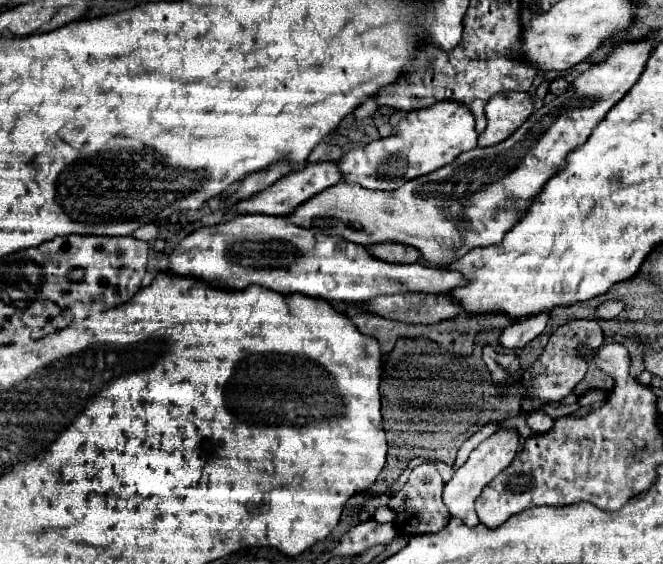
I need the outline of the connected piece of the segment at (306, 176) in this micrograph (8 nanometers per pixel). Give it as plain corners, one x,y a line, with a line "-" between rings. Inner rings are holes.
308,162
302,170
294,170
290,172
288,176
280,178
278,182
274,182
270,188
246,198
246,200
240,200
236,202
234,206
230,206
226,212
228,214
268,214
268,216
288,216
292,214
300,204
304,204
306,200
310,200
312,196
320,194
322,190
334,186
340,182
340,172
338,172
338,166
334,162
320,162
320,164
314,164
314,162

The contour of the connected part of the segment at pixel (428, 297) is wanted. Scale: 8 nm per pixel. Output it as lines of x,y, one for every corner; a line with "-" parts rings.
436,294
376,296
368,302
362,302
360,308
376,316
406,322
406,324
438,324
462,312
460,304
452,302
448,294
444,296
436,296

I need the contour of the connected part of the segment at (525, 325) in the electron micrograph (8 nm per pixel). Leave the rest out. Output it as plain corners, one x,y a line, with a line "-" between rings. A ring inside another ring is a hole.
538,314
538,318
520,320
512,326
508,326
500,334
500,346
504,346
504,348
524,348
528,342
532,342
546,328
546,322
548,322
548,314

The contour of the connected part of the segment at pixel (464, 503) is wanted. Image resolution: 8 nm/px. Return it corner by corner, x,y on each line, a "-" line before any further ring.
498,430
496,434
492,434
490,438
486,438
466,460
466,464
462,468
458,468
452,476
452,480
444,486
444,504
448,506
450,514
464,520
466,526
478,526
480,520
474,512
474,500
478,498
478,494
482,492
482,488
492,482
492,478
496,478
496,474
500,474
504,468
510,466
510,462
514,460
514,456
518,454
518,450
522,448
520,444
520,436
516,430

